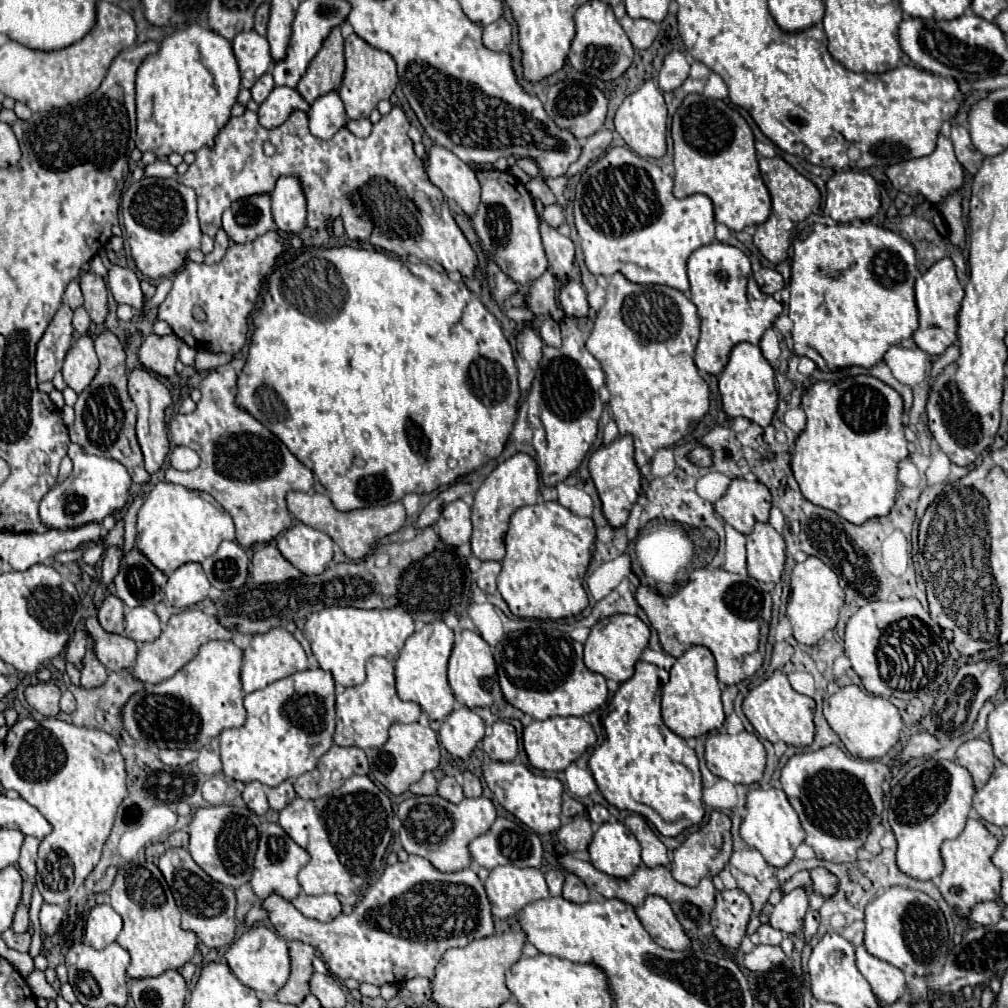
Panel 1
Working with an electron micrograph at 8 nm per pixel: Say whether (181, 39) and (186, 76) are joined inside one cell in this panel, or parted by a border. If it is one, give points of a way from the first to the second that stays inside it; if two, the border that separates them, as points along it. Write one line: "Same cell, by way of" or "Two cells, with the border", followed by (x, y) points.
Same cell, by way of (181, 50), (182, 68)

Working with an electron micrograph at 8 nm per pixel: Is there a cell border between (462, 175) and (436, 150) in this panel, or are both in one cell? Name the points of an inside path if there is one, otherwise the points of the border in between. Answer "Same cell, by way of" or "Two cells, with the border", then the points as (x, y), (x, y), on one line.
Same cell, by way of (439, 170)

